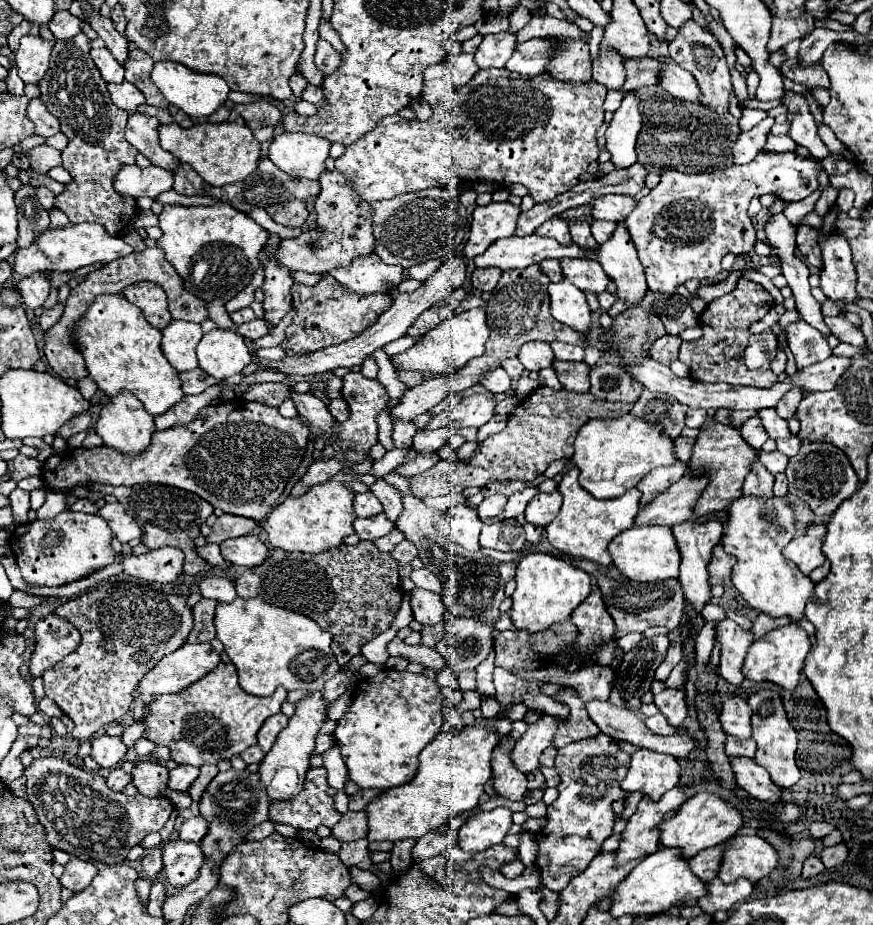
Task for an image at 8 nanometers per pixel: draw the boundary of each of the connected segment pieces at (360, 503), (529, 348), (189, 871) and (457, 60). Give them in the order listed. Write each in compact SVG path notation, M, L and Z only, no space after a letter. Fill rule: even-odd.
M358 493L358 495L354 497L354 511L356 511L356 515L358 515L358 517L362 517L362 507L364 507L364 505L374 507L374 511L370 511L372 515L374 515L374 513L378 513L374 503L378 503L378 501L374 499L374 495L372 495L372 493ZM370 503L372 503L372 505L370 505Z
M530 341L520 347L518 359L524 363L528 371L540 371L544 367L550 367L554 361L554 353L548 343L544 341Z
M170 841L164 845L164 873L172 887L182 889L192 883L204 863L204 853L198 843Z
M460 53L456 57L446 57L444 65L448 67L450 77L452 77L452 85L454 87L450 87L450 89L464 87L474 77L474 73L478 71L472 55L466 55L466 53Z

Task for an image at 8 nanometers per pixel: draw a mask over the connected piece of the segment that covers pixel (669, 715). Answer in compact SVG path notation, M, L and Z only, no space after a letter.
M654 681L652 683L652 693L654 693L654 703L660 709L660 713L668 719L670 725L680 727L682 721L688 715L686 707L686 695L682 689L670 689L664 683Z

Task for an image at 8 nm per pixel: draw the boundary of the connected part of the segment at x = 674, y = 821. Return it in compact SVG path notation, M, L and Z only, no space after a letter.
M698 793L688 799L688 803L682 803L682 807L676 811L676 815L668 821L662 821L658 825L660 829L660 843L664 847L676 847L686 855L686 859L694 857L698 851L714 847L724 843L726 839L734 837L738 829L742 827L740 811L736 811L730 803L720 799L714 793Z

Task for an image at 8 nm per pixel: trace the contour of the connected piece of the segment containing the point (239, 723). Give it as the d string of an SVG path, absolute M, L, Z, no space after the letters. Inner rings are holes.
M220 663L214 671L192 683L186 691L174 695L158 695L150 707L146 707L140 719L146 725L144 737L156 745L170 749L170 759L182 765L202 767L206 763L216 765L220 759L240 755L256 743L256 733L262 723L280 713L286 701L286 689L278 687L270 697L256 697L246 693L238 685L236 667L232 663Z

